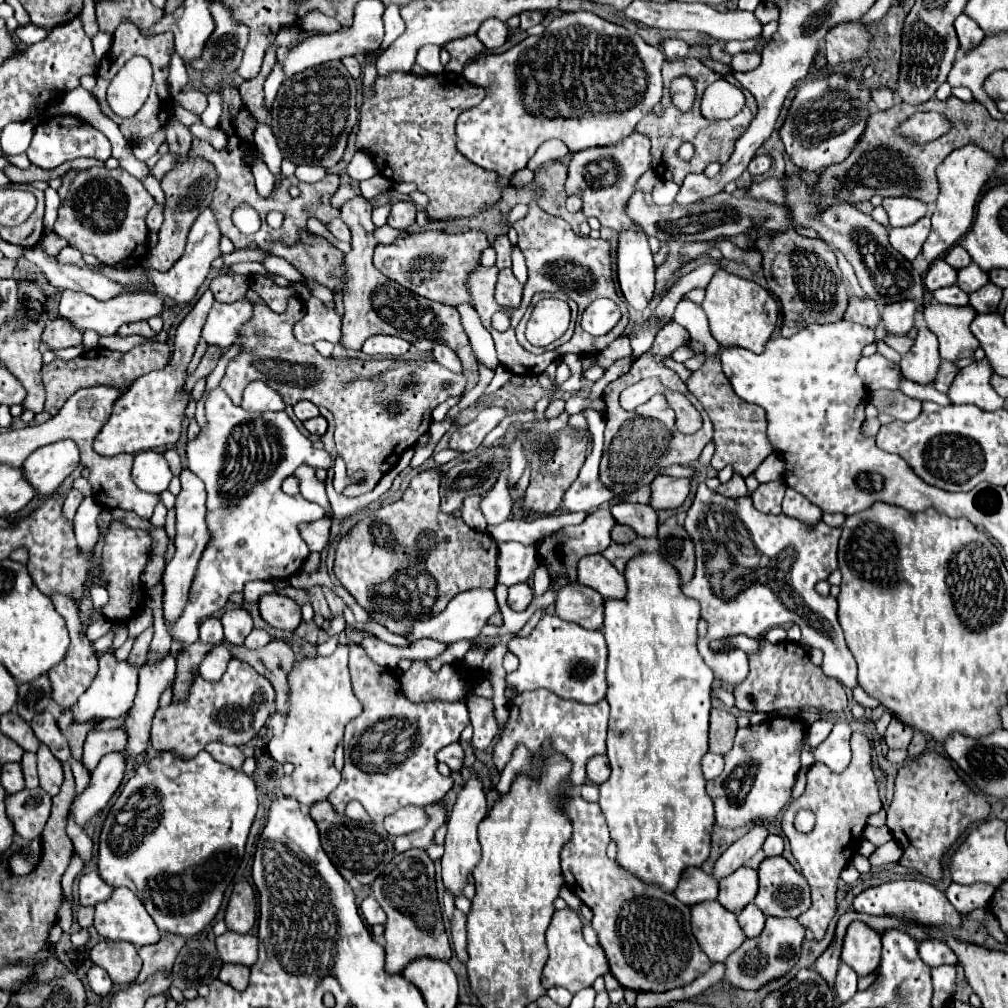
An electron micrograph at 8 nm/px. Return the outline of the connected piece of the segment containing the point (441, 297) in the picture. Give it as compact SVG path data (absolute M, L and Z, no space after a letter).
M447 227L443 231L419 231L391 245L377 245L373 263L383 275L407 287L409 291L419 293L431 301L455 307L459 303L471 301L465 289L465 279L467 273L479 265L479 253L487 247L489 241L485 233L461 227Z

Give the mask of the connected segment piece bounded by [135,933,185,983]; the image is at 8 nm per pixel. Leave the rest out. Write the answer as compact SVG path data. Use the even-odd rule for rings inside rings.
M163 933L161 939L155 945L141 947L139 957L143 959L143 969L141 969L135 983L143 983L143 981L147 981L147 977L151 977L151 975L155 975L159 971L169 973L173 963L175 963L175 957L177 957L177 953L181 951L183 945L185 945L183 937Z

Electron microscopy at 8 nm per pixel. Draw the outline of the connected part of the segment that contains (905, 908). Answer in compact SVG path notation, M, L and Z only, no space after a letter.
M899 879L899 881L889 881L871 889L861 891L853 899L853 909L859 913L867 915L891 915L891 917L907 917L917 923L925 925L951 925L959 927L961 925L961 913L949 905L947 897L931 883L927 881L917 881L917 879Z

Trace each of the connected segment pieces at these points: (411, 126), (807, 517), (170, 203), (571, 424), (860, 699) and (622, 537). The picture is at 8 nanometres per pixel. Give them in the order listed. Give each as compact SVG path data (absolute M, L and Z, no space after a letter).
M393 73L389 77L377 77L375 81L375 97L361 105L361 119L359 119L359 133L357 133L357 149L369 149L373 153L373 161L381 175L399 183L415 183L421 193L429 197L427 215L431 219L449 219L449 217L473 217L483 207L493 205L499 201L501 191L497 189L495 181L497 175L493 171L485 171L473 165L465 155L457 149L457 135L455 123L457 117L479 105L485 97L485 89L479 89L465 81L461 75L455 73L439 73L439 75L425 75L415 77L411 73Z
M787 489L785 491L785 499L783 499L783 513L801 521L809 521L809 523L817 523L821 519L821 511L817 509L817 505L809 503L809 499L801 497L795 489Z
M181 161L175 165L163 179L161 179L161 189L167 197L165 201L165 221L159 231L159 243L149 251L141 266L144 269L150 268L155 271L167 271L169 265L173 265L175 257L179 257L187 245L187 233L197 219L197 213L201 209L209 207L209 201L213 199L213 189L217 187L217 169L209 165L209 161Z
M583 413L571 415L569 421L567 421L567 427L573 429L573 431L589 431L589 425L587 425L587 419L585 419Z
M855 687L855 689L853 689L853 699L855 699L859 705L869 707L869 709L873 709L873 707L877 707L877 705L879 705L879 701L869 699L869 695L867 695L867 693L865 693L861 687Z
M617 523L617 525L613 527L613 531L611 531L611 539L613 539L615 543L631 543L631 541L637 539L637 533L633 533L633 529Z

